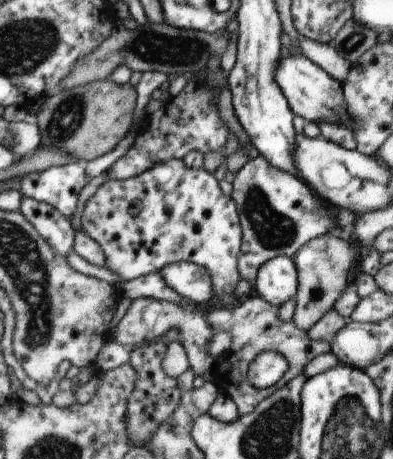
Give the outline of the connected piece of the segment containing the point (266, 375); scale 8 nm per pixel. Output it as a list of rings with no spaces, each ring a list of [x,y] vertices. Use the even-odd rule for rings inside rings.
[[[267,351],[255,356],[246,377],[256,389],[264,389],[275,385],[285,370],[285,358],[280,353]]]

